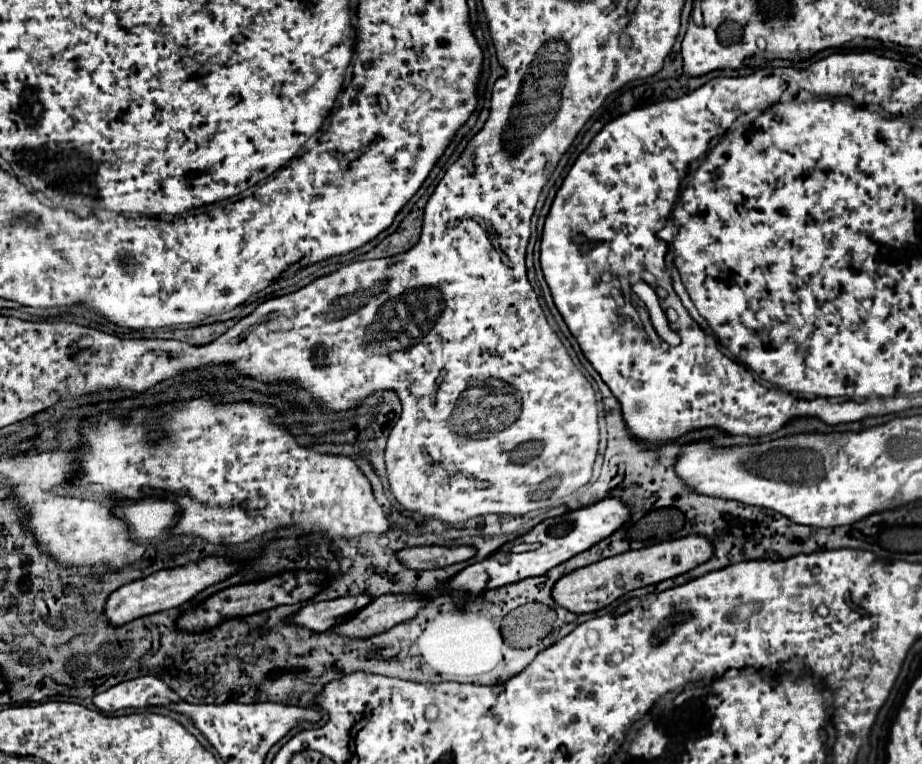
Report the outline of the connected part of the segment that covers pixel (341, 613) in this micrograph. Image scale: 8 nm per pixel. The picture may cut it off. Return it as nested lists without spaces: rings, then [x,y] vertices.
[[[350,595],[338,597],[332,601],[308,603],[302,611],[294,615],[296,625],[306,625],[314,631],[330,631],[334,625],[340,625],[354,617],[360,609],[364,609],[372,601],[372,595]]]

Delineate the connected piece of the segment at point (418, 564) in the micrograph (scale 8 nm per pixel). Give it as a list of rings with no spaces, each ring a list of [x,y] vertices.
[[[424,545],[424,547],[408,547],[398,553],[398,559],[410,569],[438,569],[448,567],[460,561],[468,561],[476,555],[476,549],[470,545],[458,547],[438,547],[438,545]]]

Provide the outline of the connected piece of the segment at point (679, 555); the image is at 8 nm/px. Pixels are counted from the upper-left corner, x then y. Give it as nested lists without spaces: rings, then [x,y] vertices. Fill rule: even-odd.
[[[686,535],[680,539],[660,541],[660,543],[642,547],[638,551],[626,551],[622,555],[614,555],[568,573],[554,585],[554,601],[558,601],[558,605],[574,613],[600,611],[602,607],[610,605],[614,599],[622,597],[624,593],[682,575],[706,563],[712,555],[714,555],[714,545],[712,541],[706,541],[704,535]]]

